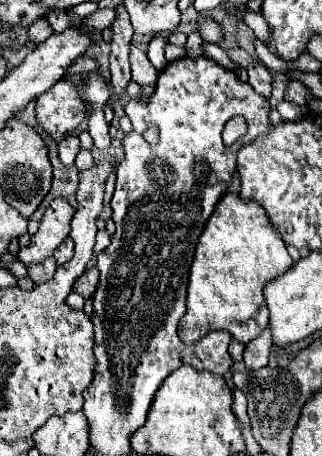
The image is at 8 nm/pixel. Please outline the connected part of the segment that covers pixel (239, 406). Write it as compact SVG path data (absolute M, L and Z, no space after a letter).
M235 389L233 396L233 413L237 415L241 427L249 427L249 417L247 417L247 399L244 393L239 389Z

